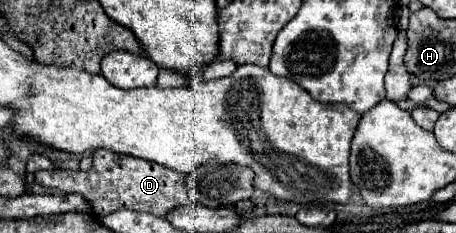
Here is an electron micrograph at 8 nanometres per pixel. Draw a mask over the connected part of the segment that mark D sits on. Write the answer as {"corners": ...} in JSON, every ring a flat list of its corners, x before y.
{"corners":[[97,150,93,152,93,168,87,174,69,174,61,170,39,170,33,174,35,182,47,188,57,188,63,194,83,194,91,204,93,210,101,216,105,212,115,212,121,208,149,212,155,216,163,216,177,206,191,204,187,194,185,176,171,168,163,168,157,162,147,162,141,158,131,156,117,156,115,152]]}

